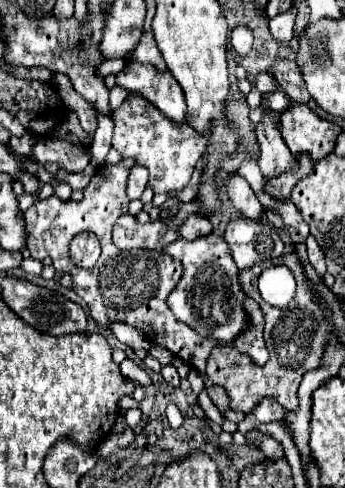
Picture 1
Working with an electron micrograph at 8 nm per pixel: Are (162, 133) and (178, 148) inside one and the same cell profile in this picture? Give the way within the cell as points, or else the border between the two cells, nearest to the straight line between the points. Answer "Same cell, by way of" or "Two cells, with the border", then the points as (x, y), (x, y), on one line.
Same cell, by way of (164, 146)

